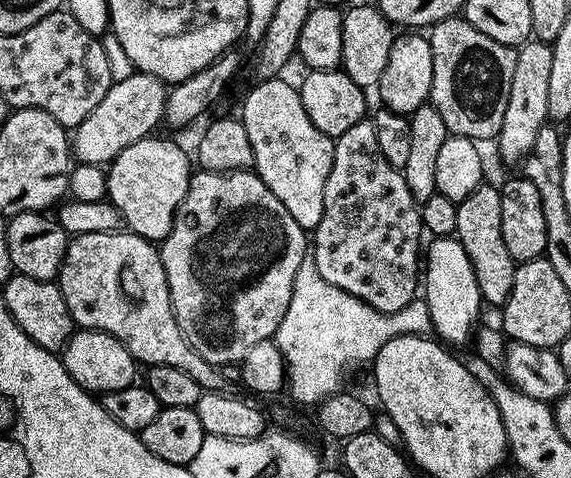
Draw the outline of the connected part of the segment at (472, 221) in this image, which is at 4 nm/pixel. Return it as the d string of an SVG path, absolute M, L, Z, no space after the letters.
M484 182L477 190L473 190L473 194L469 194L469 198L458 201L454 235L472 263L482 299L488 305L502 306L509 298L509 290L513 290L517 262L509 254L505 238L501 238L501 191L496 185L494 188L490 182Z

